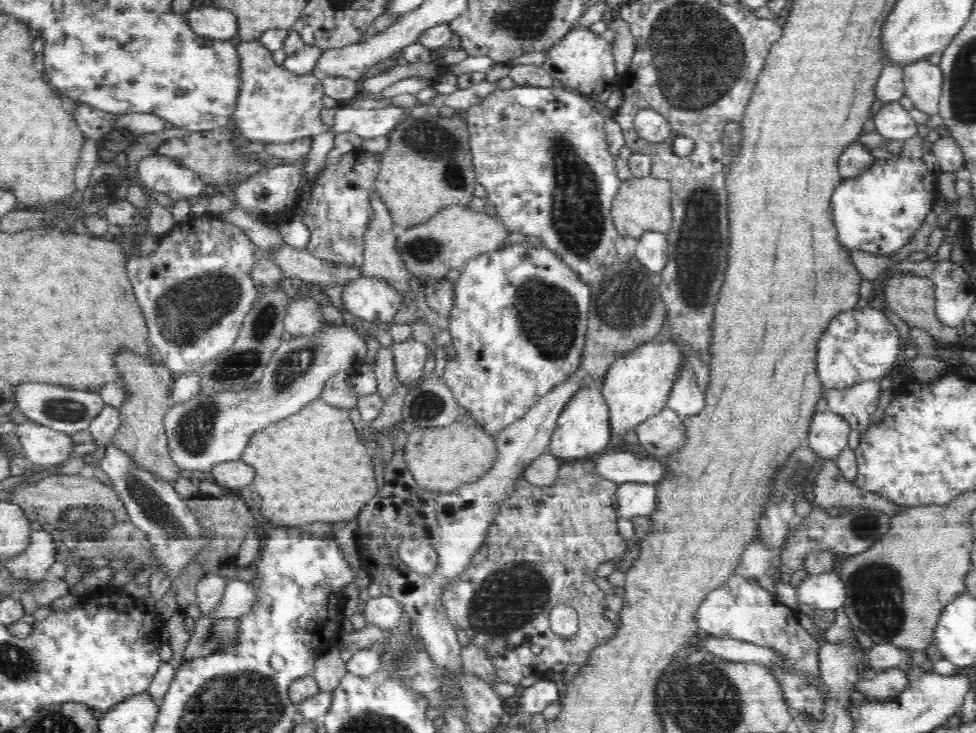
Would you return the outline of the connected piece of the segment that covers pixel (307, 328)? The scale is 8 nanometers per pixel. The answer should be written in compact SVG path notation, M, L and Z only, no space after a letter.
M314 298L294 300L286 307L286 316L283 326L294 337L306 334L314 334L324 328L328 322L320 314L320 304Z

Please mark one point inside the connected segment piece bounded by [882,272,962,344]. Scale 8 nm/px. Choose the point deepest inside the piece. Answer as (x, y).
(912, 298)

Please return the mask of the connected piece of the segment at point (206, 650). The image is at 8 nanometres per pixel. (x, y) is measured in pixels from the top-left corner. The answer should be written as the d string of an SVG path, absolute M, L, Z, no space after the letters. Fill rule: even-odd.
M201 615L194 622L194 633L190 635L183 653L185 661L212 656L215 652L237 643L237 618L212 618Z

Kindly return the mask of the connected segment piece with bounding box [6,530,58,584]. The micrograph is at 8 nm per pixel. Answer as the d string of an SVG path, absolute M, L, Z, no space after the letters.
M34 531L30 547L22 555L6 560L6 568L12 578L36 584L48 577L50 566L56 562L57 551L50 533Z

